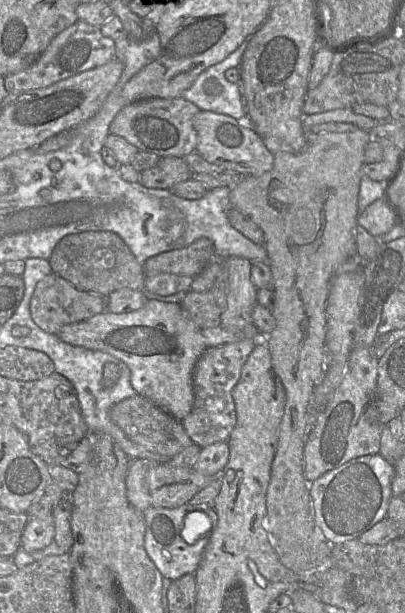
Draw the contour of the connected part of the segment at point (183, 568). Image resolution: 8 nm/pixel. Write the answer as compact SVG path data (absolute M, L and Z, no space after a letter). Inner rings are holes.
M187 503L176 508L150 507L144 513L146 524L144 545L146 553L161 575L172 581L186 574L194 574L196 572L209 542L212 531L194 544L188 544L181 536L186 515L196 510L202 511L196 506Z

